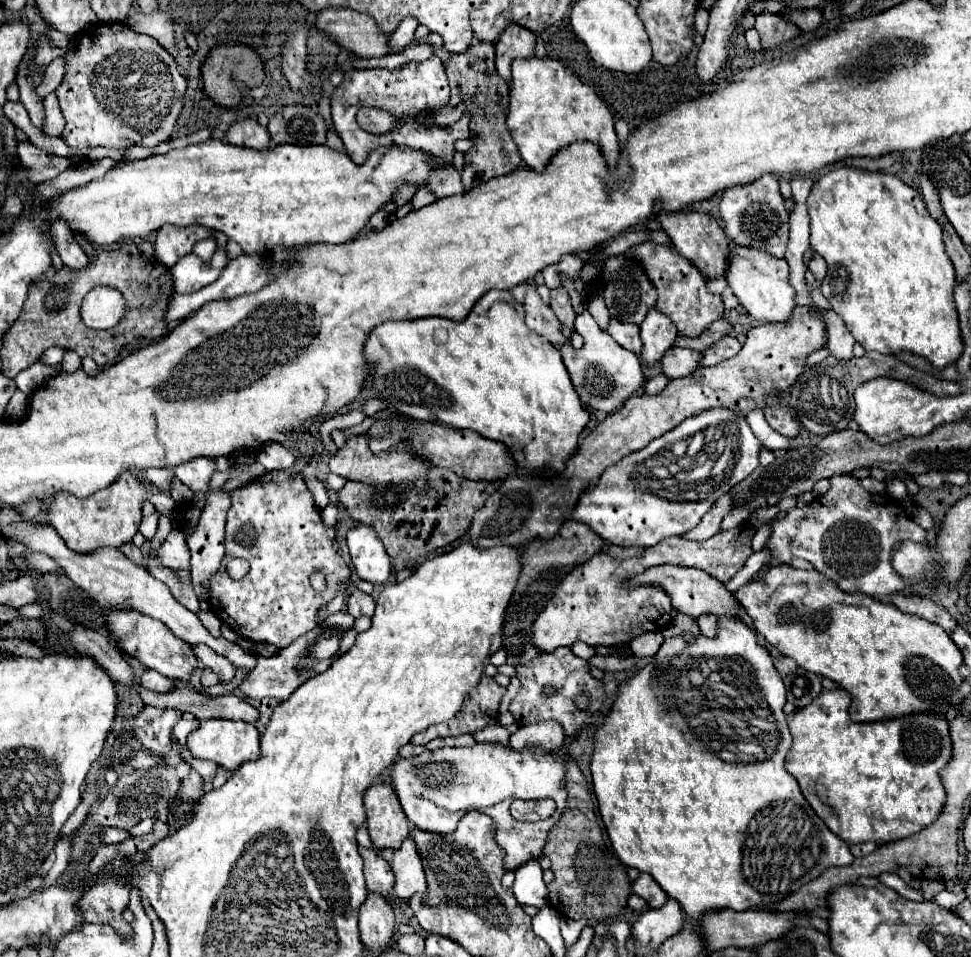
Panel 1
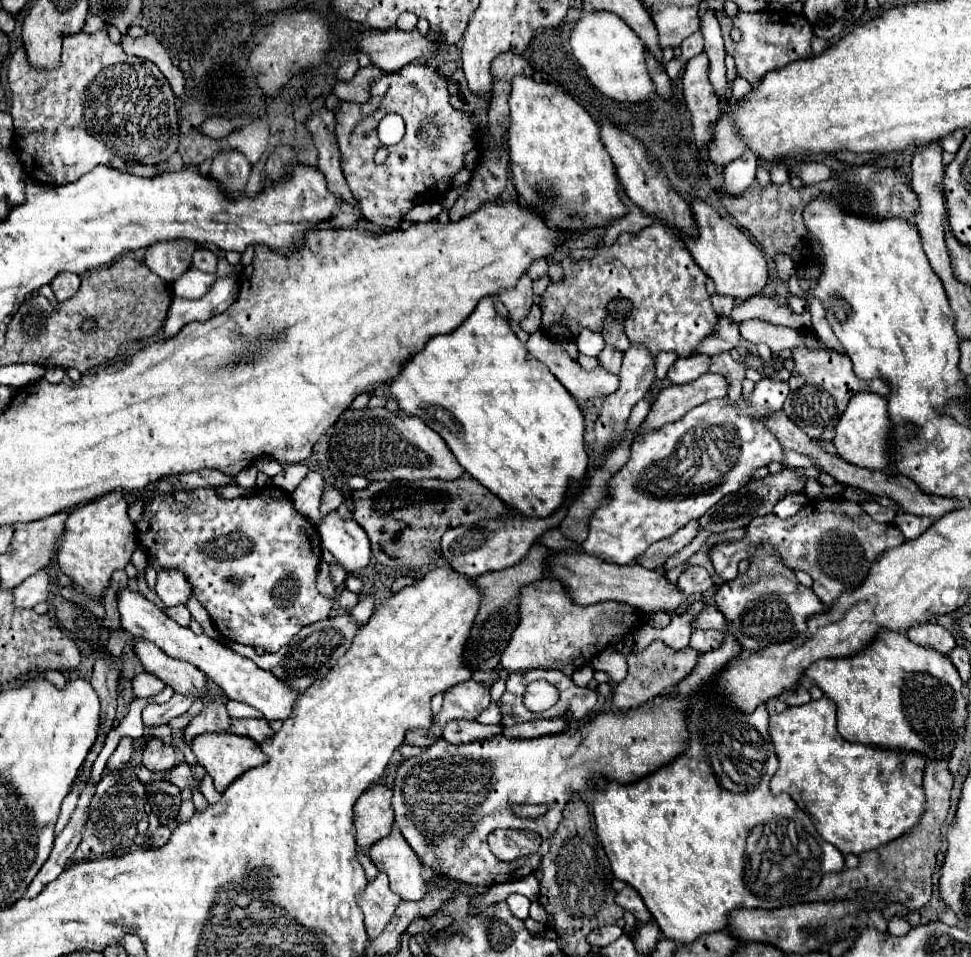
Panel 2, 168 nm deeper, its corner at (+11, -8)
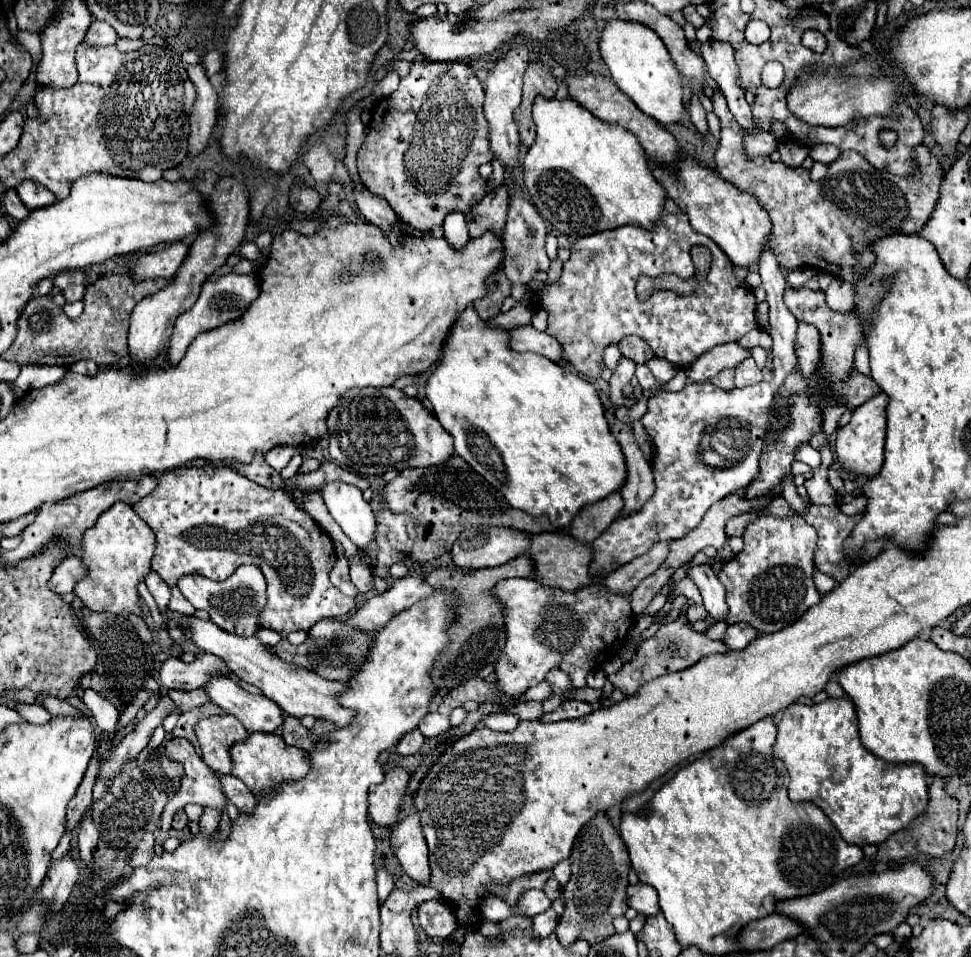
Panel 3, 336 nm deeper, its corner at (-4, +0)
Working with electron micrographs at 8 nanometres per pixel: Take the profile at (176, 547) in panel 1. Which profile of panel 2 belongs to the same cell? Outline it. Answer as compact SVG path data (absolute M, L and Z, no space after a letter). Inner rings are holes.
M163 569L161 573L157 573L155 591L163 599L163 603L169 607L185 603L191 595L189 581L177 569Z

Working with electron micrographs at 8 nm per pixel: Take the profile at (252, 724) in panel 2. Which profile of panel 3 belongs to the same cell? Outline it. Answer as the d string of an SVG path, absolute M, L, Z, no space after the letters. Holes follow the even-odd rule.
M290 715L284 719L282 739L284 739L288 745L298 745L298 747L302 747L304 751L312 751L314 745L316 745L316 739L314 739L312 731L306 729L306 727L300 723L300 719L290 717Z

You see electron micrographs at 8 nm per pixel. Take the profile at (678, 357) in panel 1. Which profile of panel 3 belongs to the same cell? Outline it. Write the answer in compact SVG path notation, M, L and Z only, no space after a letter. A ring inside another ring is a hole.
M724 343L724 345L716 345L714 349L710 349L708 353L704 353L696 363L692 363L692 367L686 369L686 375L690 381L702 383L702 381L710 381L712 377L716 377L722 369L726 367L736 367L738 363L742 363L744 359L748 359L752 355L750 349L740 347L738 343Z

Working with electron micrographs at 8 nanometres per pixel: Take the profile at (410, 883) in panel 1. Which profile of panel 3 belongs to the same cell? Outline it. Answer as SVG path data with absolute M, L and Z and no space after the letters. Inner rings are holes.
M410 813L402 821L398 821L390 831L390 841L402 869L420 885L428 885L428 847L420 825L420 815Z

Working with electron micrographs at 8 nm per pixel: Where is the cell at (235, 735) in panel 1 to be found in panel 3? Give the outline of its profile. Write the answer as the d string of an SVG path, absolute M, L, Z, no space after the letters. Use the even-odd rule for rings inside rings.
M250 733L250 737L244 743L236 743L230 749L234 771L236 775L254 795L264 795L272 789L276 789L284 781L296 781L302 779L310 771L310 757L304 749L286 745L284 739L278 733L262 735L262 733Z

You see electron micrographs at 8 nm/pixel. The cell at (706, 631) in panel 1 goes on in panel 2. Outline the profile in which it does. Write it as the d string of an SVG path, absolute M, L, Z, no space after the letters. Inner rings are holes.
M695 629L691 635L691 643L689 647L693 647L695 651L707 653L717 649L723 643L723 635L719 631L703 631L703 629Z

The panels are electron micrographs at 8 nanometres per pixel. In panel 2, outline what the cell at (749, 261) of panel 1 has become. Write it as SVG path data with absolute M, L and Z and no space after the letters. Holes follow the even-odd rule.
M693 201L691 211L695 215L699 235L685 239L685 245L693 255L695 263L703 269L703 273L715 281L717 293L741 301L747 301L761 293L769 279L769 267L763 253L749 241L749 237L741 229L717 215L717 211L711 205L703 201Z

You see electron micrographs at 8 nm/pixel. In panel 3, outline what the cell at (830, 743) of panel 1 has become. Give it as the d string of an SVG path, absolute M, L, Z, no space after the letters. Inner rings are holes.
M850 697L816 705L792 703L778 723L772 749L790 775L790 801L808 801L820 807L846 843L878 845L906 827L928 805L926 771L920 763L892 765L862 747Z

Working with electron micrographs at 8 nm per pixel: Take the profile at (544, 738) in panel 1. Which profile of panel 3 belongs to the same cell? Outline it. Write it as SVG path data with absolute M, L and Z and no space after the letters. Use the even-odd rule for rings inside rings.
M572 699L572 701L562 703L556 711L544 713L544 715L540 717L540 721L550 723L550 721L562 721L562 719L578 719L578 717L584 717L584 715L588 715L588 713L592 713L592 705L590 705L590 703Z

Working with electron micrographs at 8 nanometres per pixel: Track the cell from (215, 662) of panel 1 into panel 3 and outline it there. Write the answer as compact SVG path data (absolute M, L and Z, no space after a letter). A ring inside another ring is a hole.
M214 715L196 725L196 735L202 747L204 763L220 775L232 773L230 747L248 737L248 731L234 715Z

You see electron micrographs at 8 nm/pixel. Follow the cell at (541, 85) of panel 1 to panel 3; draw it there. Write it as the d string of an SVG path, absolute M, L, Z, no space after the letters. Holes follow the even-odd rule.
M536 99L534 107L532 107L532 115L534 115L534 123L536 123L536 129L538 129L538 135L536 135L536 143L528 149L526 157L524 157L524 185L532 197L532 203L536 205L538 213L562 235L568 237L570 243L574 243L576 239L584 237L584 235L592 235L592 233L598 233L598 231L606 231L606 229L616 229L616 227L622 227L622 225L640 225L644 229L654 229L654 225L660 221L662 213L664 213L664 203L666 203L666 191L664 187L652 177L650 169L648 169L648 161L646 161L646 155L644 155L644 149L640 147L638 139L626 131L624 127L620 125L608 125L604 121L600 121L598 117L594 117L590 111L586 111L584 107L576 105L572 99L564 99L564 101L558 101L558 99Z

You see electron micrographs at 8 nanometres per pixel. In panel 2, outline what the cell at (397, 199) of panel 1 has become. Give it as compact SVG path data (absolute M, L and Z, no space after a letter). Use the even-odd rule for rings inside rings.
M411 63L401 71L381 75L371 85L369 93L371 97L367 103L339 101L333 111L341 169L359 203L361 215L369 223L395 229L411 207L443 199L445 191L451 187L451 177L463 167L465 153L475 147L473 125L465 113L449 105L447 77L423 63ZM387 113L399 113L403 117L405 137L389 147L385 163L375 165L373 155L381 147L377 125ZM345 135L347 145L343 145Z

